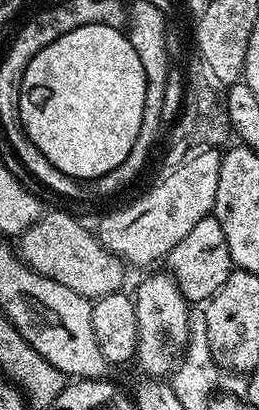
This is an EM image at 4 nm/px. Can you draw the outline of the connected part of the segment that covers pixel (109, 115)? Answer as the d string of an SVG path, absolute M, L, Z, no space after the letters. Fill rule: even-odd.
M87 25L77 27L76 30L69 31L68 34L61 35L53 43L49 43L44 50L29 63L24 72L24 79L21 83L20 117L21 123L27 132L28 138L41 149L41 154L49 159L49 163L56 169L61 170L65 175L78 179L83 183L90 182L92 179L106 175L113 171L128 155L130 148L133 147L137 133L141 129L142 111L144 110L146 77L141 59L138 58L137 51L133 49L126 32L122 28L114 29L109 26Z

